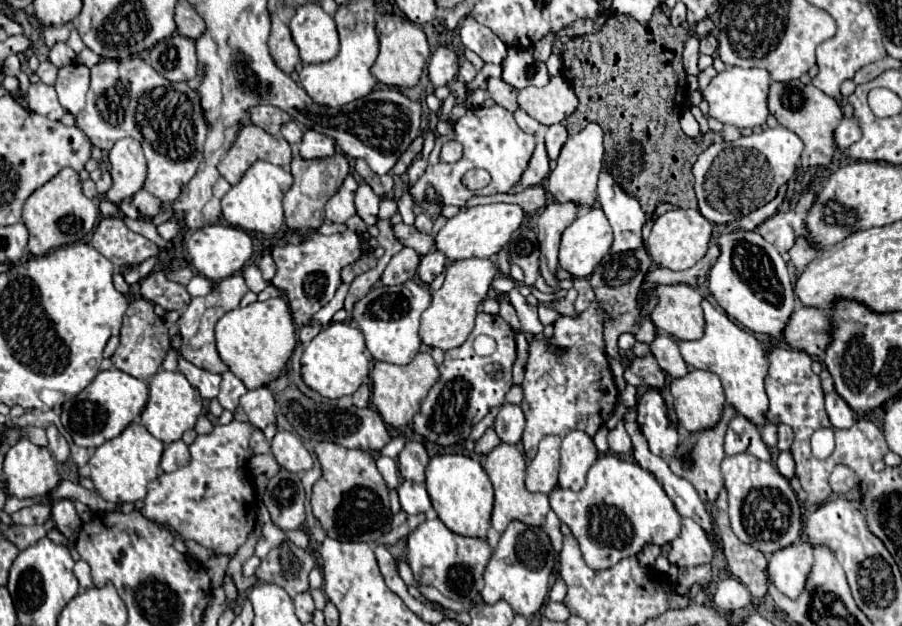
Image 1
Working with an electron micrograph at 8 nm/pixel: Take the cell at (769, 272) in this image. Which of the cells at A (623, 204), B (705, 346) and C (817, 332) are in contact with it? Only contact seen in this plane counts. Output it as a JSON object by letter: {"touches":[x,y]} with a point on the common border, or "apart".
{"A":"apart","B":{"touches":[733,320]},"C":{"touches":[788,322]}}

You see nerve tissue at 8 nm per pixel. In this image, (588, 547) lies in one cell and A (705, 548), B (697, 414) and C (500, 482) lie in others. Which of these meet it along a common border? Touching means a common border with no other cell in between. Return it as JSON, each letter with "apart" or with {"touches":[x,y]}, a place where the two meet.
{"A":{"touches":[679,531]},"B":"apart","C":{"touches":[548,501]}}

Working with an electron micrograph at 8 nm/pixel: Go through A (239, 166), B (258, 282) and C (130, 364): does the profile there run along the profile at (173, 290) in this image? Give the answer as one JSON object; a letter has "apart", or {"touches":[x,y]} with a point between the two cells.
{"A":"apart","B":"apart","C":{"touches":[146,299]}}

